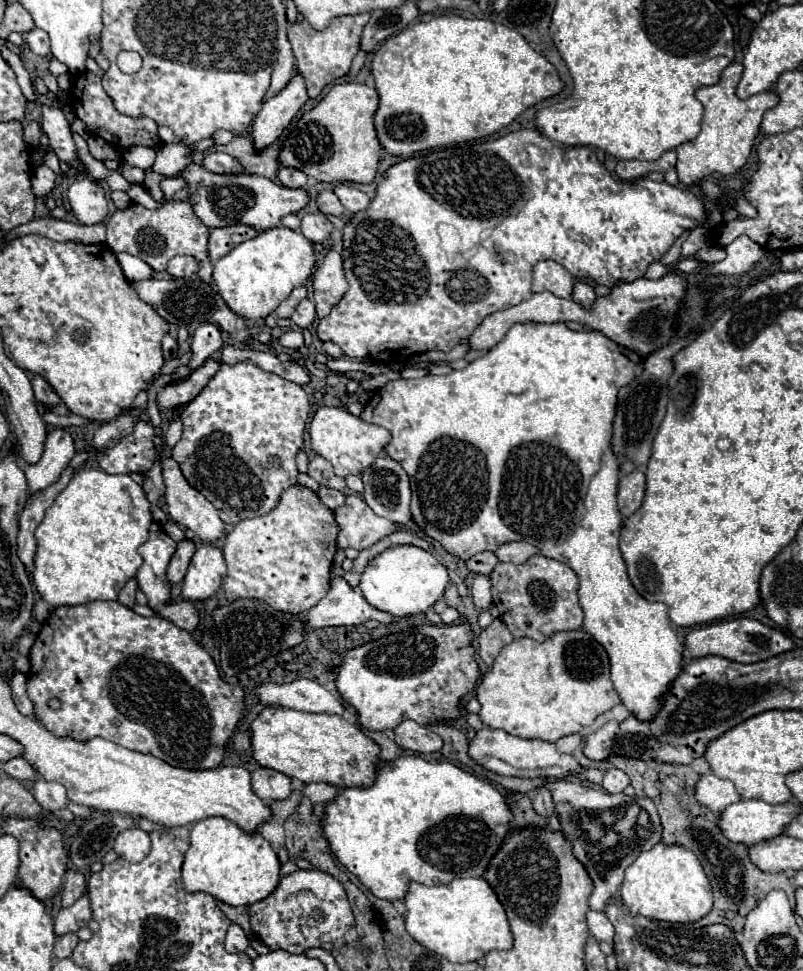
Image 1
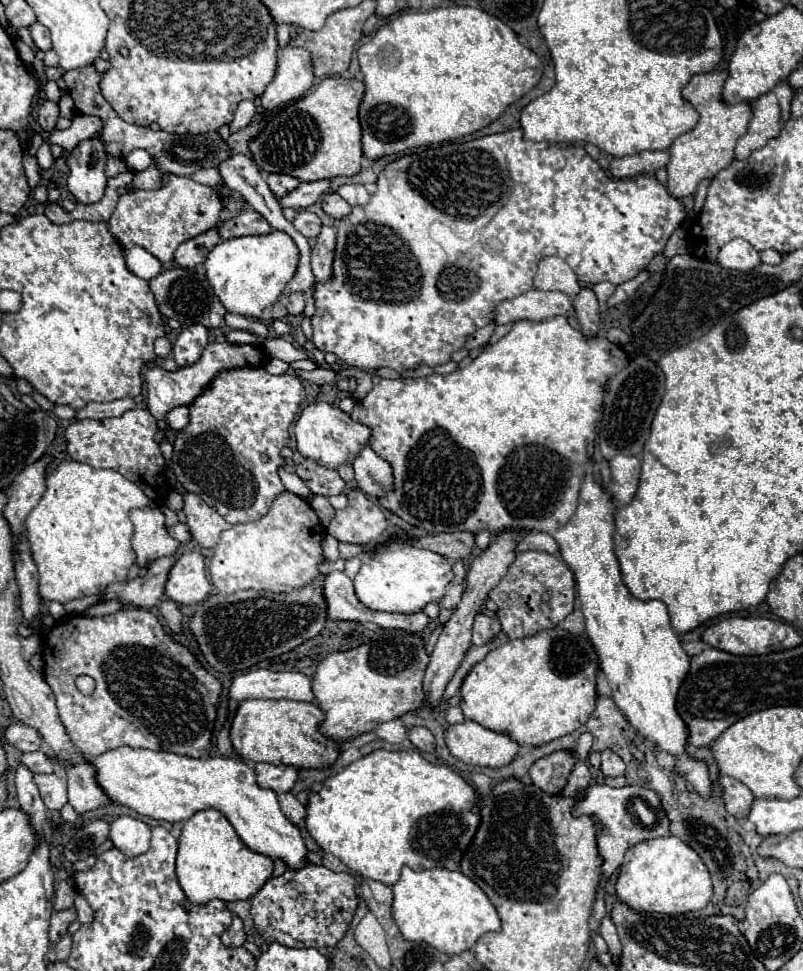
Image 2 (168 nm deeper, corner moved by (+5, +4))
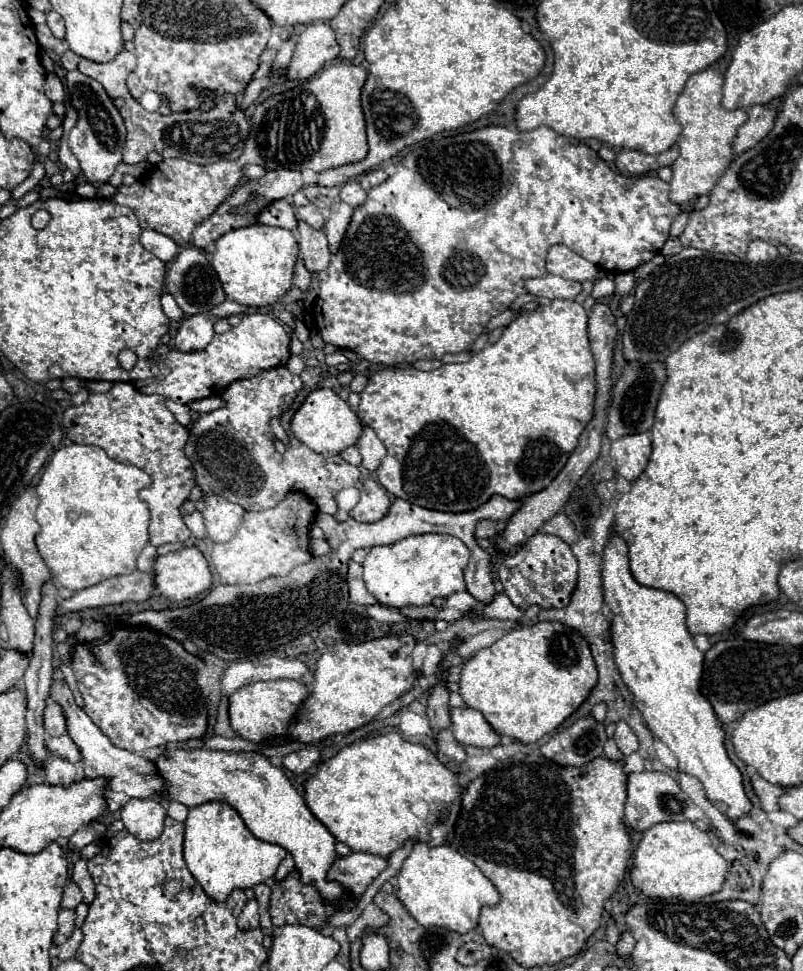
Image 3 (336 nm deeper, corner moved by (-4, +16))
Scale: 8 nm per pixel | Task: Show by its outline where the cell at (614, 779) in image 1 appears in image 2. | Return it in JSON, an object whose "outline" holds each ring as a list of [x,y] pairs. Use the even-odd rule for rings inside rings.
{"outline":[[[604,750],[602,752],[602,766],[600,766],[602,774],[606,778],[616,778],[616,776],[622,776],[624,774],[624,762],[618,754],[610,752],[610,750]]]}

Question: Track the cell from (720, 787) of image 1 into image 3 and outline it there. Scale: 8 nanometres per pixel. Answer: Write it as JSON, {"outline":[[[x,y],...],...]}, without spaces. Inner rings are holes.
{"outline":[[[753,774],[751,776],[751,782],[753,782],[753,788],[757,792],[757,796],[761,798],[761,806],[765,812],[773,812],[773,810],[779,810],[779,798],[781,794],[785,792],[783,786],[775,786],[775,784],[769,784],[765,778],[761,778],[759,774]]]}

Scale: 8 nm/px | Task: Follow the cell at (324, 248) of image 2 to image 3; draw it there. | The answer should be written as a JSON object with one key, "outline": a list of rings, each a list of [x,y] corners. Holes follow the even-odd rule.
{"outline":[[[337,202],[331,206],[329,210],[329,218],[325,222],[325,234],[327,234],[327,240],[329,240],[329,248],[331,248],[331,254],[337,252],[343,236],[345,236],[345,230],[351,222],[351,216],[353,216],[353,208],[345,202]]]}

